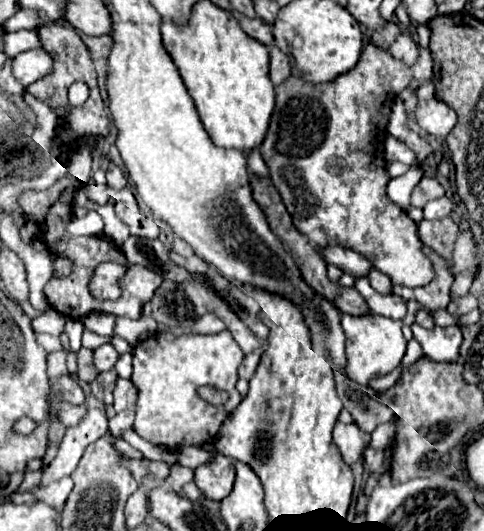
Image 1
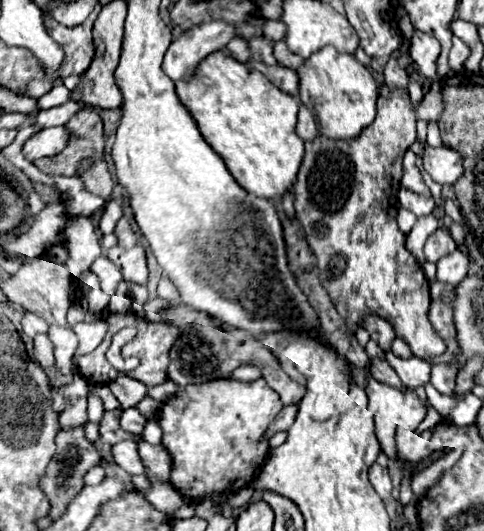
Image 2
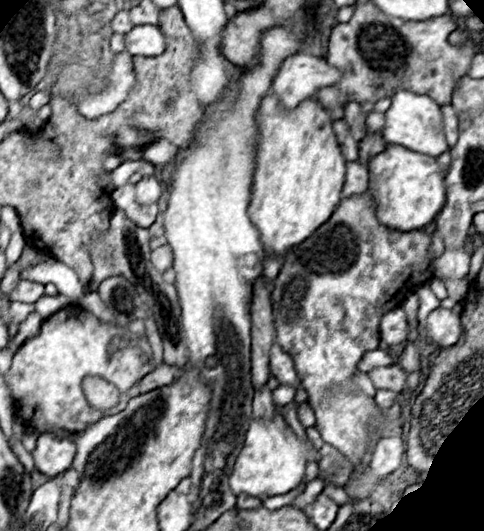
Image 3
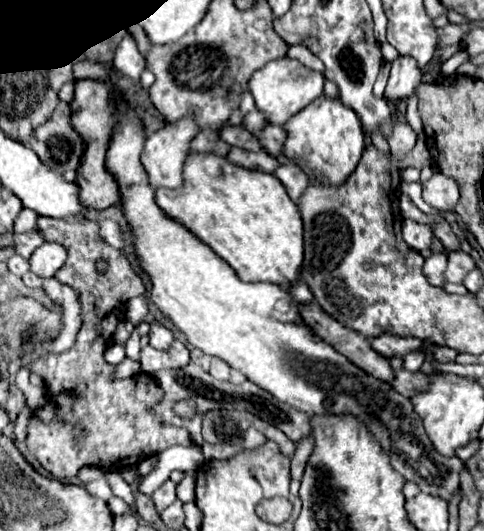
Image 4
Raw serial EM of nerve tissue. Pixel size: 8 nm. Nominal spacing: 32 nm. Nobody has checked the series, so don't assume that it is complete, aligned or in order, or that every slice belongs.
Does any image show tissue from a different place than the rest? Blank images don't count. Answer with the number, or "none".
none

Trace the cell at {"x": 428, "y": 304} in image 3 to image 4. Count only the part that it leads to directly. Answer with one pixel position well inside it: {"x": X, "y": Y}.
{"x": 415, "y": 191}

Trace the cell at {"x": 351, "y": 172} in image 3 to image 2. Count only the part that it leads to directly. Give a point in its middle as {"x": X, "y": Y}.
{"x": 306, "y": 128}

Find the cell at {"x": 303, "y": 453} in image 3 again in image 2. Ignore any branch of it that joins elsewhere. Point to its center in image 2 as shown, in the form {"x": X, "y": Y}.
{"x": 392, "y": 413}

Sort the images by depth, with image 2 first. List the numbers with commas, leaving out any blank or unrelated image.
2, 1, 4, 3

